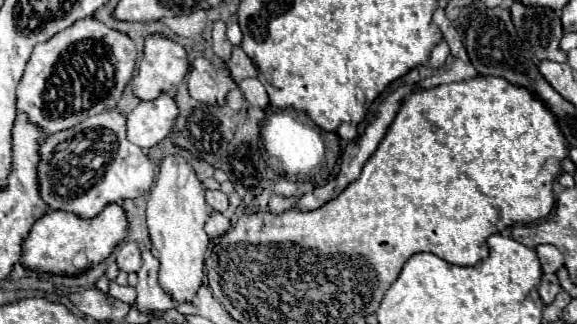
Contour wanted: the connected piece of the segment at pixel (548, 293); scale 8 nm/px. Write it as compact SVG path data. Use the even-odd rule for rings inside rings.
M543 275L543 277L541 277L539 295L541 295L543 305L549 305L559 291L561 291L561 285L559 285L559 281L557 281L557 275Z

